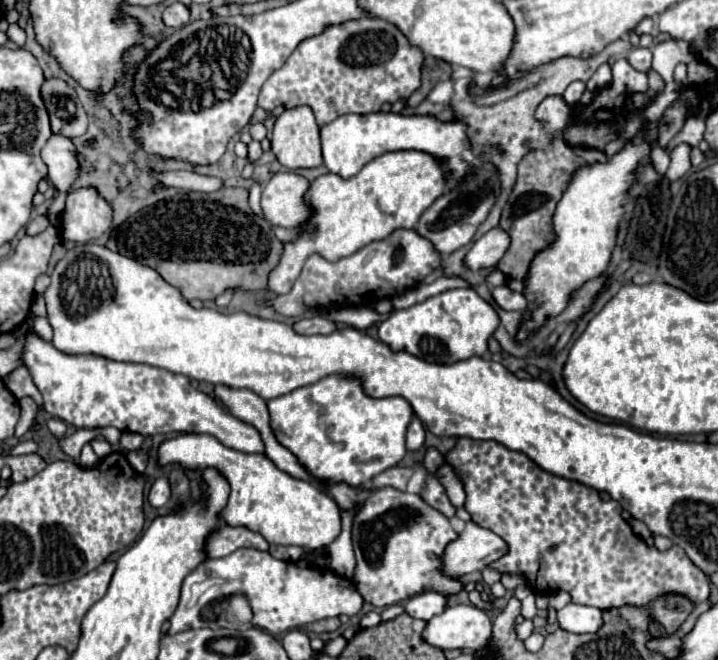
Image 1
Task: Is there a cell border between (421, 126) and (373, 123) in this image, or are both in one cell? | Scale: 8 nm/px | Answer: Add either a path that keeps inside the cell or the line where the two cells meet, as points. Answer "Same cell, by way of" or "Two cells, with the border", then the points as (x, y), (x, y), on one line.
Same cell, by way of (381, 117)

